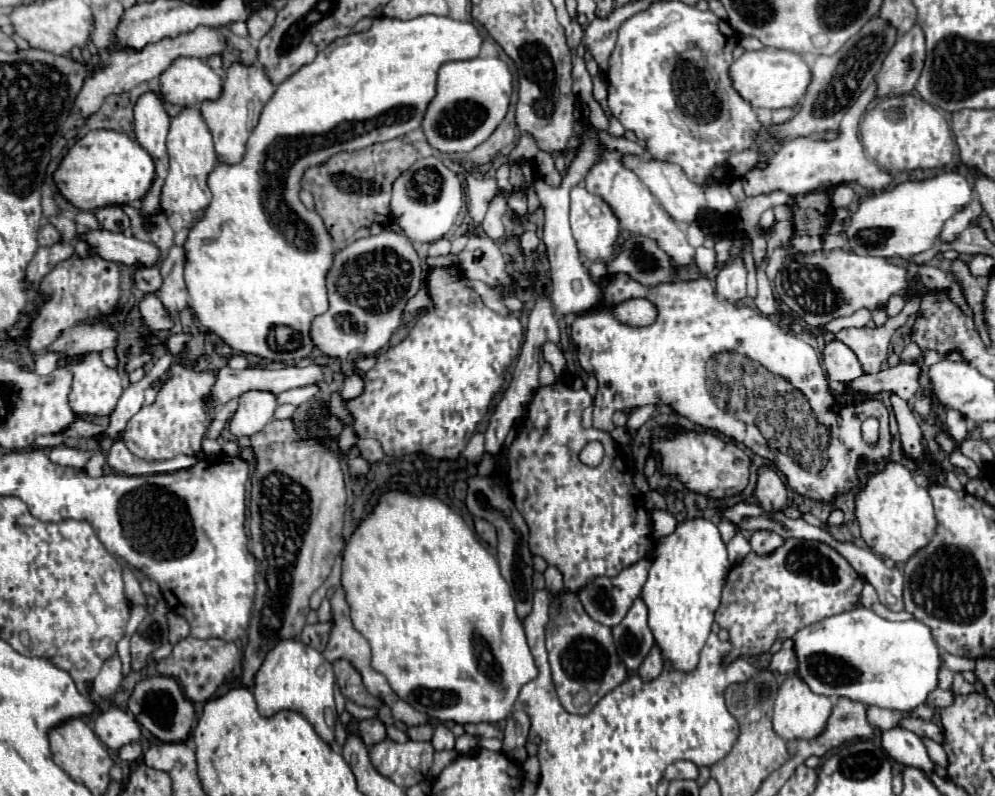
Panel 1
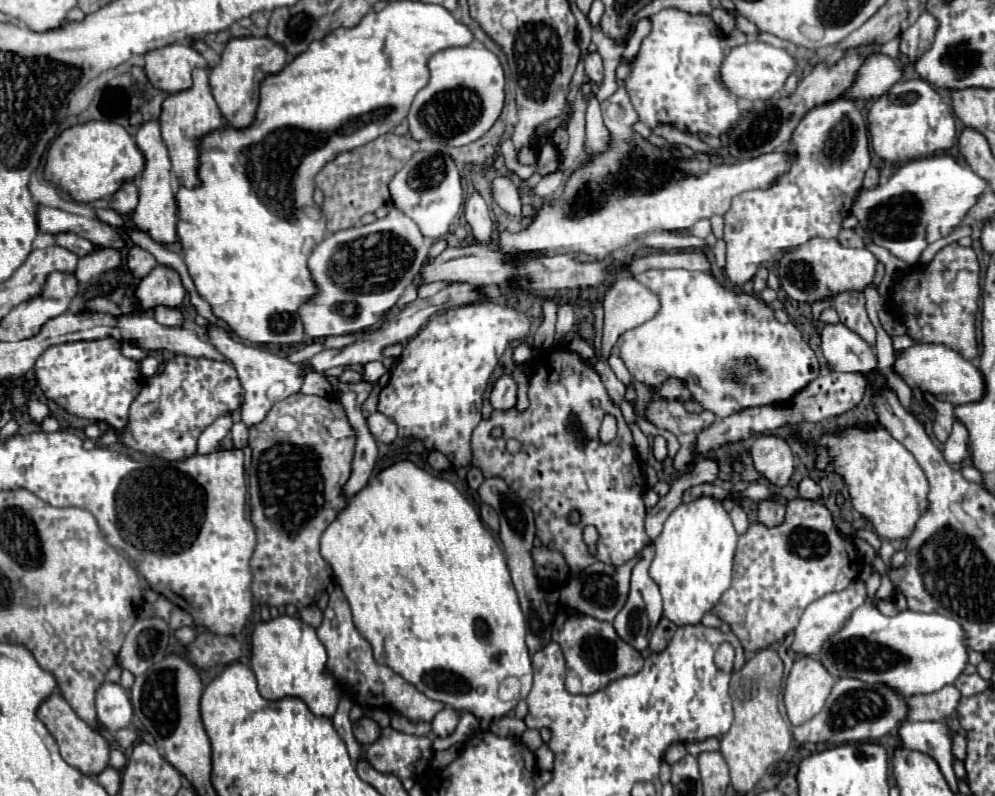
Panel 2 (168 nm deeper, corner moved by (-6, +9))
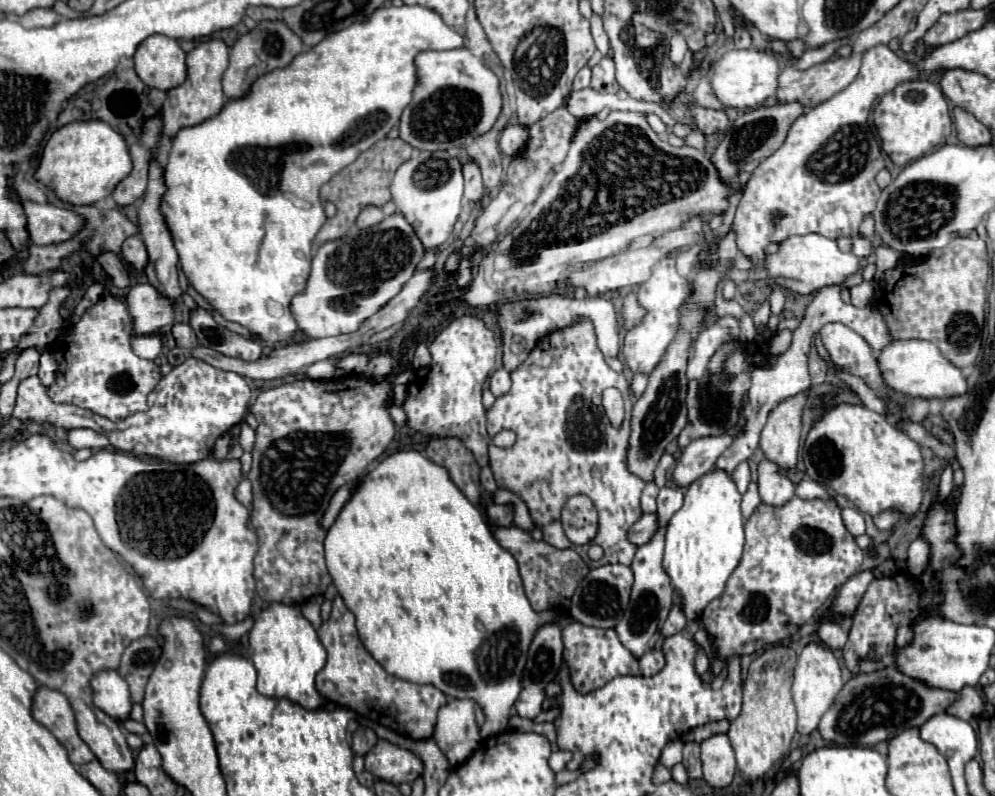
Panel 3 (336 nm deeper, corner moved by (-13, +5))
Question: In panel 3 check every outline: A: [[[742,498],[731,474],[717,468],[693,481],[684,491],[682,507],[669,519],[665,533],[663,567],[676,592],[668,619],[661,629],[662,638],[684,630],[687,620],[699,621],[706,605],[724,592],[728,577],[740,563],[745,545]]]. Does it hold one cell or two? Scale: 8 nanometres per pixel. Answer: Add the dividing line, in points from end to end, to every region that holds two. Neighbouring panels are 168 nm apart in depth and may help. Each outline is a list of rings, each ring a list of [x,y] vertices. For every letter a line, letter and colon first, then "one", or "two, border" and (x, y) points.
A: two, border (676, 590), (680, 596), (681, 609), (687, 619)

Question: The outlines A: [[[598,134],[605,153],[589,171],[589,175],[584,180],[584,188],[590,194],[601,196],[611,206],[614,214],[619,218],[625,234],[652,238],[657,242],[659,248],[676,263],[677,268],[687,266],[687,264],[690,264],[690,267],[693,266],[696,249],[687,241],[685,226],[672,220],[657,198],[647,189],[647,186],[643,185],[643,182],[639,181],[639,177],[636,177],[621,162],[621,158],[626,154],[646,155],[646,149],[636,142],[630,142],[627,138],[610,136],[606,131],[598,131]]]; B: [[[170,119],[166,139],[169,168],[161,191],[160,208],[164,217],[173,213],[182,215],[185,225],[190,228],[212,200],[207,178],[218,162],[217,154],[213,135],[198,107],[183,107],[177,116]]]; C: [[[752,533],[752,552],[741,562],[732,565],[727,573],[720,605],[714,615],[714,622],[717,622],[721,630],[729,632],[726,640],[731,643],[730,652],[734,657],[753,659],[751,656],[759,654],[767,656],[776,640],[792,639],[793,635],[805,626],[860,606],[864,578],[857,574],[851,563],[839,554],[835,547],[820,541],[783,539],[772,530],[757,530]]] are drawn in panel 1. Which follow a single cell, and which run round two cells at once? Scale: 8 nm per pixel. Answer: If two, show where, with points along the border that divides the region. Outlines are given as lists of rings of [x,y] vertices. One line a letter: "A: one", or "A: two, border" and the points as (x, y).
A: one
B: one
C: two, border (784, 539), (780, 545), (769, 553), (759, 554), (752, 551)

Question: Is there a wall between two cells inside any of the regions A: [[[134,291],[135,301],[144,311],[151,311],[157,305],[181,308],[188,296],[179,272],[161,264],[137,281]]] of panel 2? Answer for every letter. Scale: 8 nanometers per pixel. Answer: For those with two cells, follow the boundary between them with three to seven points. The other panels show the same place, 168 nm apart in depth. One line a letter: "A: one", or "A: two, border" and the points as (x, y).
A: one

